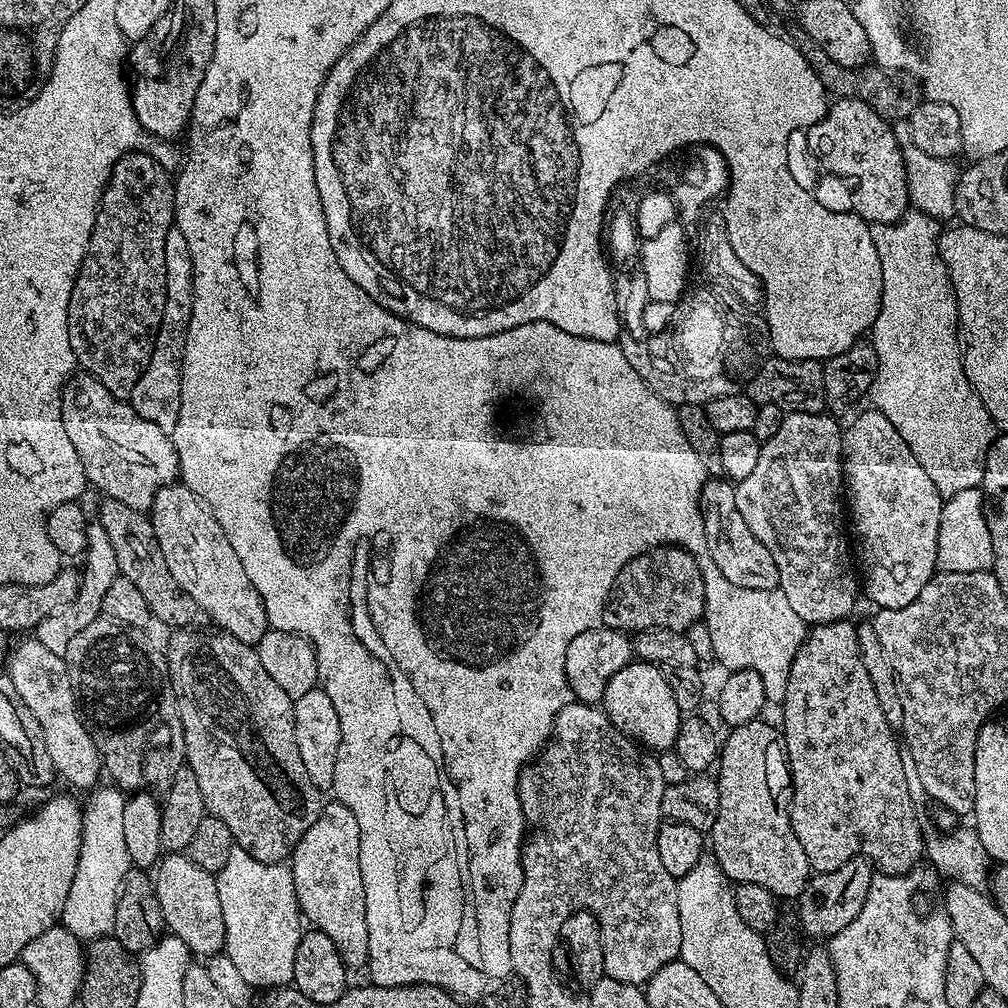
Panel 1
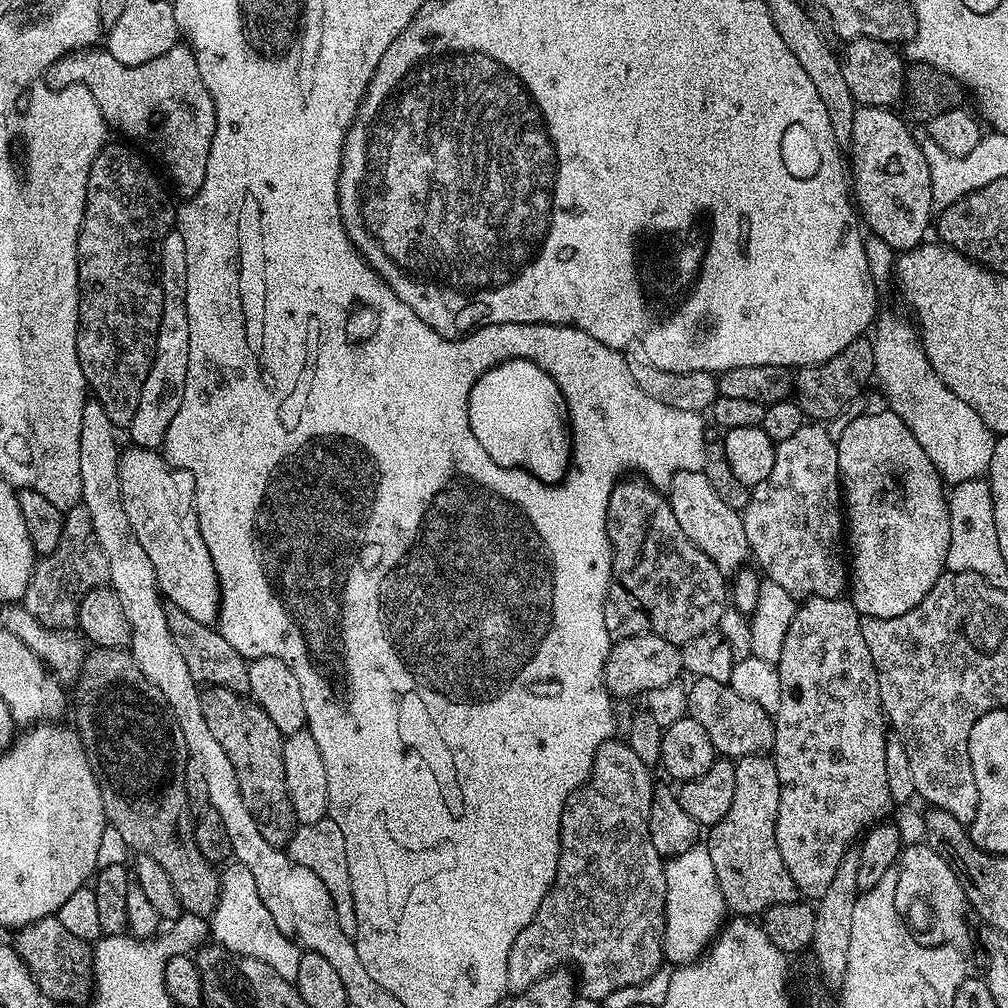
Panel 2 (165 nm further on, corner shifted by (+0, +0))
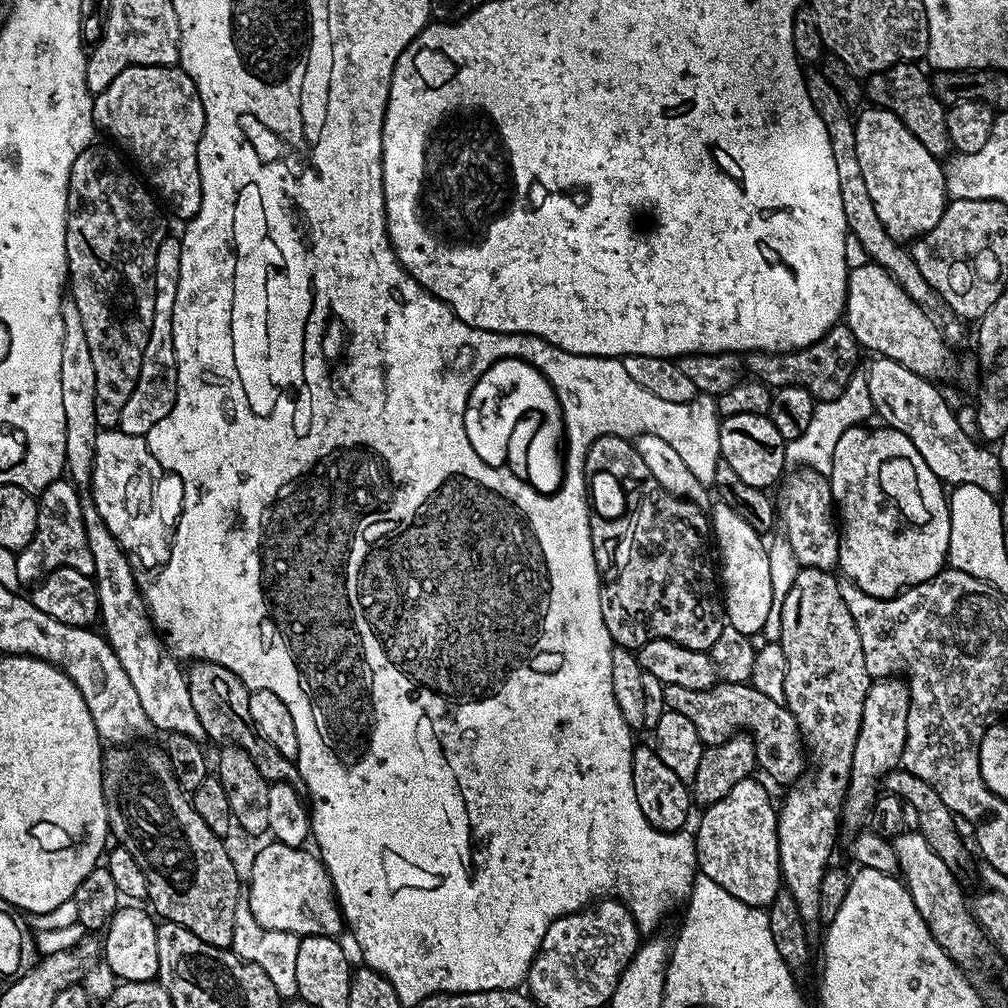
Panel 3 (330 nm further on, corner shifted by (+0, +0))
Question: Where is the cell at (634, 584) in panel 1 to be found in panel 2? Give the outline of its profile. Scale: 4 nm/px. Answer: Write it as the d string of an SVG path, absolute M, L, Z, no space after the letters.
M632 478L621 479L612 487L608 503L608 541L612 544L612 580L608 583L608 597L604 603L606 630L613 641L625 640L631 636L661 636L666 642L682 646L686 642L690 642L690 638L698 638L702 634L713 631L719 625L716 623L723 618L724 607L727 609L730 604L730 588L726 583L725 573L720 572L718 566L714 566L714 562L710 562L708 555L698 546L694 546L694 542L690 542L690 538L686 538L682 526L678 526L678 518L674 518L674 510L668 505L667 495L643 478L628 479Z

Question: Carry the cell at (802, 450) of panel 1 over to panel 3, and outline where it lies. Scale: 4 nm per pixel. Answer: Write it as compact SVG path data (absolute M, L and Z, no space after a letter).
M802 468L793 473L792 477L789 475L779 485L778 524L780 528L784 527L782 539L790 542L794 558L798 558L803 567L835 569L840 563L840 533L829 477L824 472L814 472L811 468Z

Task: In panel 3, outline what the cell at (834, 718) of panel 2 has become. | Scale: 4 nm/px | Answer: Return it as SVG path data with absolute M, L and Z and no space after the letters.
M801 567L786 602L782 602L782 630L779 643L786 650L786 698L791 712L796 715L800 736L810 753L810 767L804 775L787 789L784 805L781 803L776 817L778 830L778 858L782 884L797 903L798 912L808 930L814 929L820 920L820 901L829 875L828 863L836 848L836 827L842 824L844 795L850 782L850 770L854 758L854 742L858 742L858 726L862 726L862 708L866 706L866 694L873 677L866 670L866 658L862 655L862 638L858 638L858 626L842 602L841 581L832 577L831 571L822 568Z

